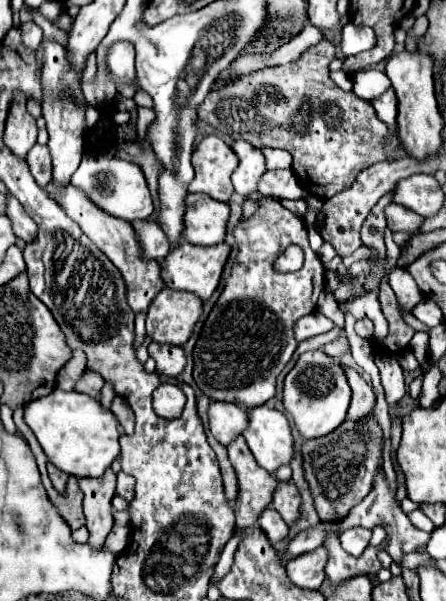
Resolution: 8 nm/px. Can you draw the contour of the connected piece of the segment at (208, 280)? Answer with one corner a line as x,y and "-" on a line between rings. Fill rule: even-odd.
181,241
175,249
171,249
171,253
161,263
163,281
171,289
193,291
203,301
207,301
213,295
213,291
219,287
219,279
221,279
221,273
225,269
229,253
231,253
231,247
227,243
217,243
211,247
197,247
189,241

